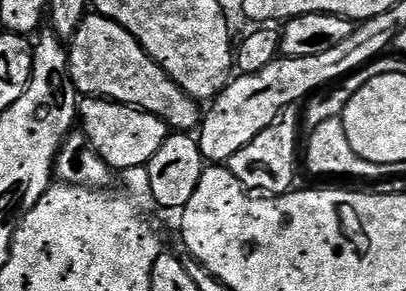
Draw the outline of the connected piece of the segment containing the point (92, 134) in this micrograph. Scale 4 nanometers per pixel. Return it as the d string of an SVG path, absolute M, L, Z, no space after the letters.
M84 99L78 109L77 116L81 121L82 135L86 136L88 142L91 143L91 149L113 170L119 170L119 168L120 170L142 168L150 164L153 154L157 154L157 150L161 150L161 146L169 135L169 127L161 117L154 116L153 113L143 112L139 108L132 108L127 104L119 104L113 100Z

